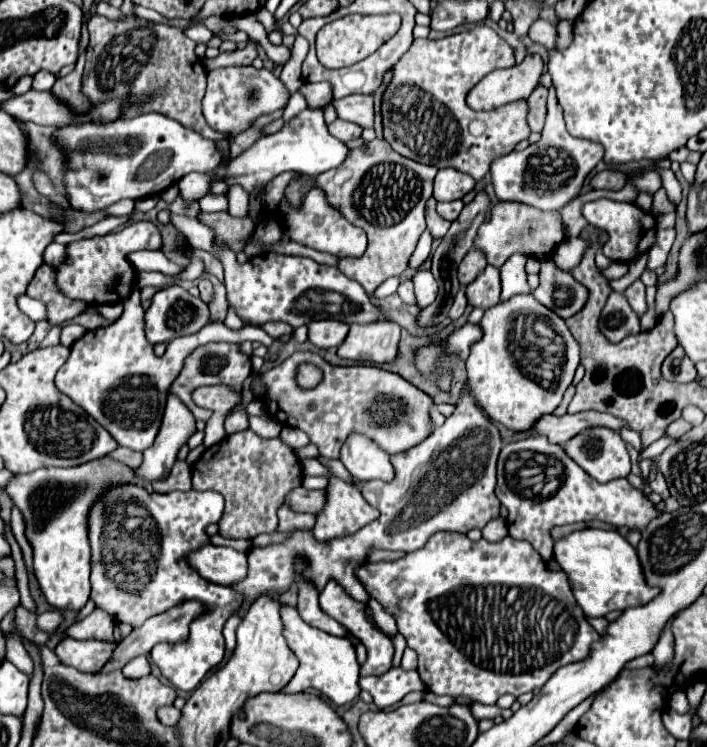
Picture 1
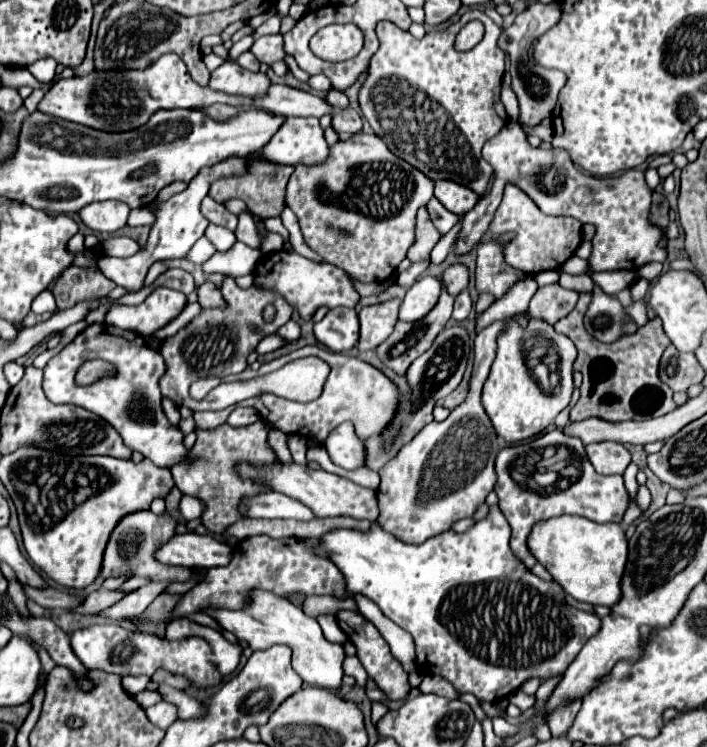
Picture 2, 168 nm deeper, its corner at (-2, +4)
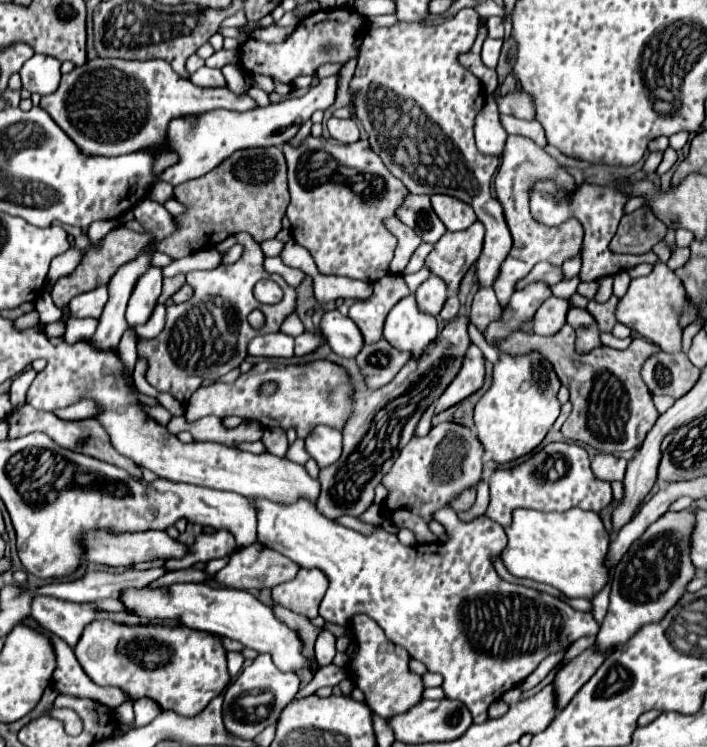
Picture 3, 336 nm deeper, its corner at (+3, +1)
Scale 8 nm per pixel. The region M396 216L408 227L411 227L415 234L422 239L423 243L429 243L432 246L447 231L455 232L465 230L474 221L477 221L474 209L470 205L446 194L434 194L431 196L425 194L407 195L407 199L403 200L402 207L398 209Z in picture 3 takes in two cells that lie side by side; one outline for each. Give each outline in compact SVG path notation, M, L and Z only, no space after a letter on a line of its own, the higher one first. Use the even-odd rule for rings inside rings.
M425 194L407 195L402 207L396 213L400 221L411 227L423 243L436 244L447 229L435 214L431 196Z
M446 194L431 195L431 205L438 218L442 220L447 231L455 232L470 227L477 217L474 209L460 199Z

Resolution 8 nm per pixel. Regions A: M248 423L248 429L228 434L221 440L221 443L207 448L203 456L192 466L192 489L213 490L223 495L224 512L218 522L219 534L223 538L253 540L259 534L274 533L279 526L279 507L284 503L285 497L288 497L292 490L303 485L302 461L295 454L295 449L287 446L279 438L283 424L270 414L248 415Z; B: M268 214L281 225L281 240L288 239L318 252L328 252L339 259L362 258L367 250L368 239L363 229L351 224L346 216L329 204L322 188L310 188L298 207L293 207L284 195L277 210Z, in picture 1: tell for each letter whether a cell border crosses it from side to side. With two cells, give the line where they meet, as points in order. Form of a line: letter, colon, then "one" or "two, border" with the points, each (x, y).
A: two, border (248, 429), (267, 438), (278, 436)
B: one

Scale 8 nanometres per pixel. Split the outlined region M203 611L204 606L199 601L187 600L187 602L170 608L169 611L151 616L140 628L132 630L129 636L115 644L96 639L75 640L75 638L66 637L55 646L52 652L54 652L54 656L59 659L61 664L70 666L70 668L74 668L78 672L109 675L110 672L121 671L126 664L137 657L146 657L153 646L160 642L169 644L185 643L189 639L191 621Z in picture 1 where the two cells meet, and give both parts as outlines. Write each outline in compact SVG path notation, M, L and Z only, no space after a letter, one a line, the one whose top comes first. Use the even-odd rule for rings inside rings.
M187 600L187 602L170 608L169 611L151 616L140 628L132 630L129 636L115 643L110 660L106 661L105 666L101 667L101 670L98 670L98 675L109 675L110 672L121 671L131 660L141 656L146 657L151 652L153 646L160 642L169 644L185 643L189 639L191 621L203 613L203 611L204 606L199 601Z
M63 638L55 649L54 656L61 664L70 666L78 672L98 673L101 667L112 656L114 643L100 640L75 640L75 638Z

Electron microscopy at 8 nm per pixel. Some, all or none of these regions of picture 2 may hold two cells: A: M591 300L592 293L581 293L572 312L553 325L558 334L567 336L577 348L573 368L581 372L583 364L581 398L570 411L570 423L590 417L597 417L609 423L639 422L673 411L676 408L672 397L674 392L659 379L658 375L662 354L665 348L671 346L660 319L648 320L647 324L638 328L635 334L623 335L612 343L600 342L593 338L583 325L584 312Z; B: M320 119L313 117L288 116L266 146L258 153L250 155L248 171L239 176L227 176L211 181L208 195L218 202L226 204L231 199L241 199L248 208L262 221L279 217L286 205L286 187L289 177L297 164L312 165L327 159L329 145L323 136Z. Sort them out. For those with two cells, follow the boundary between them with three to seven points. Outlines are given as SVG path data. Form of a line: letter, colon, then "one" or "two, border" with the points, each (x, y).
A: one
B: two, border (258, 153), (270, 161), (294, 166)

